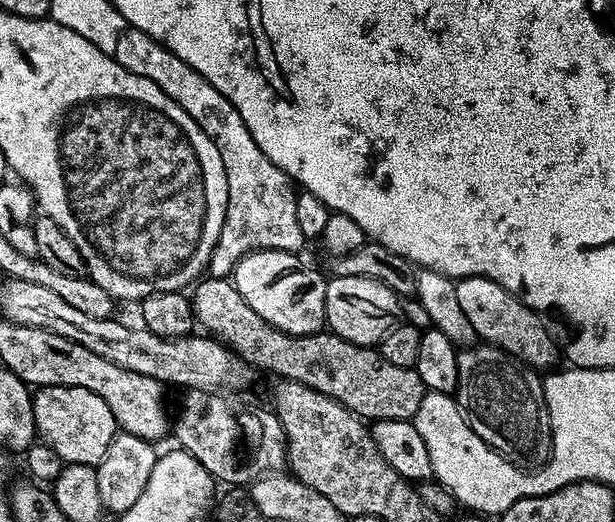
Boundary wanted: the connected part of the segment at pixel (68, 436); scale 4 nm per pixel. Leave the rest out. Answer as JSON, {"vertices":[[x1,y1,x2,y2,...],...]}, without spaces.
{"vertices":[[41,386,33,394,33,416,38,437,47,443,65,464,98,467,109,452,117,427,109,404,93,392,76,386]]}

